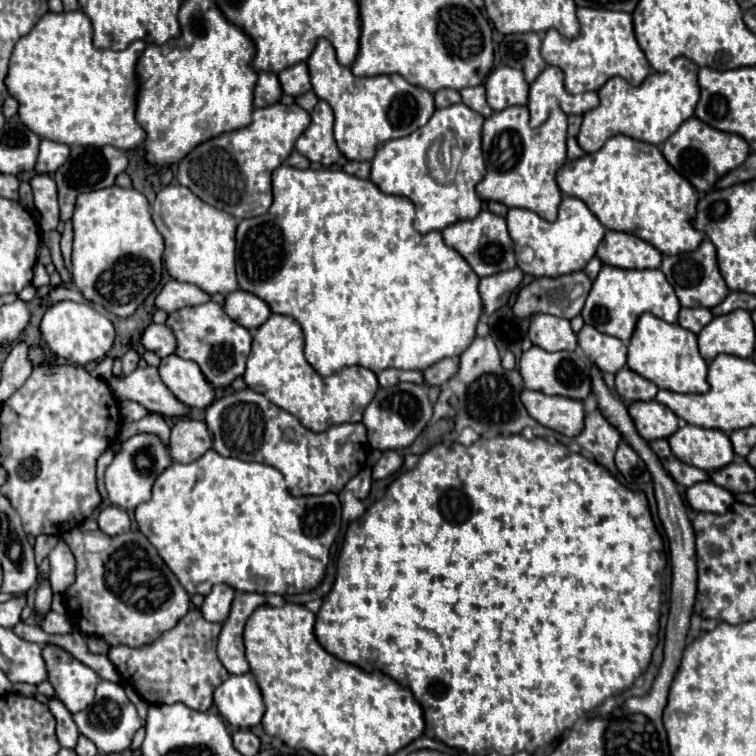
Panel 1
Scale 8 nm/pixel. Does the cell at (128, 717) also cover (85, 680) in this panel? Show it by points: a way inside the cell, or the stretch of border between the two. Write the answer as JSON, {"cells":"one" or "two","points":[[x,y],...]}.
{"cells":"two","points":[[73,715],[77,714],[78,712],[81,712],[82,710],[85,710],[94,701],[95,691],[97,685],[101,682],[101,679]]}

